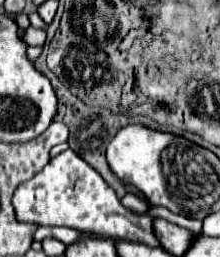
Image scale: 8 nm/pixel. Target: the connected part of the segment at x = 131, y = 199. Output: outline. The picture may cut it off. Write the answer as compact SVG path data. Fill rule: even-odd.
M125 194L125 196L121 198L121 204L123 204L127 210L135 212L135 214L143 214L143 212L147 210L147 204L145 204L141 198L133 196L133 194Z

